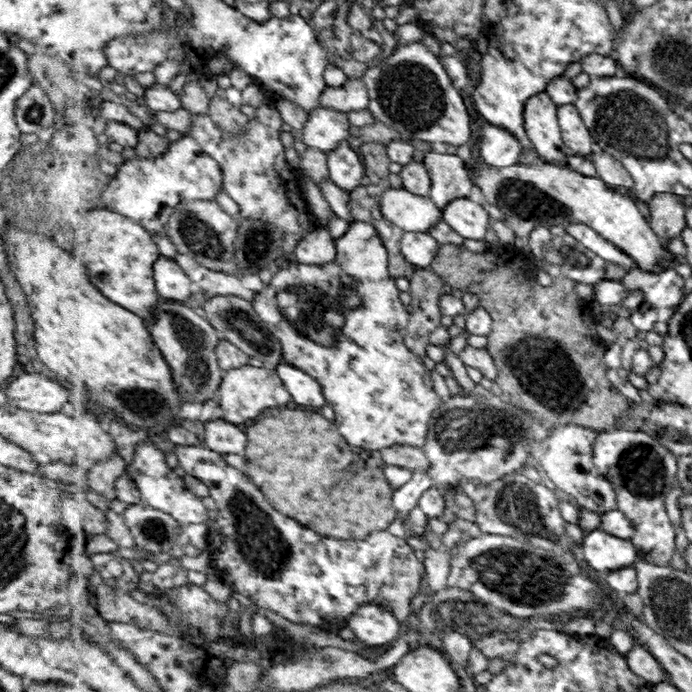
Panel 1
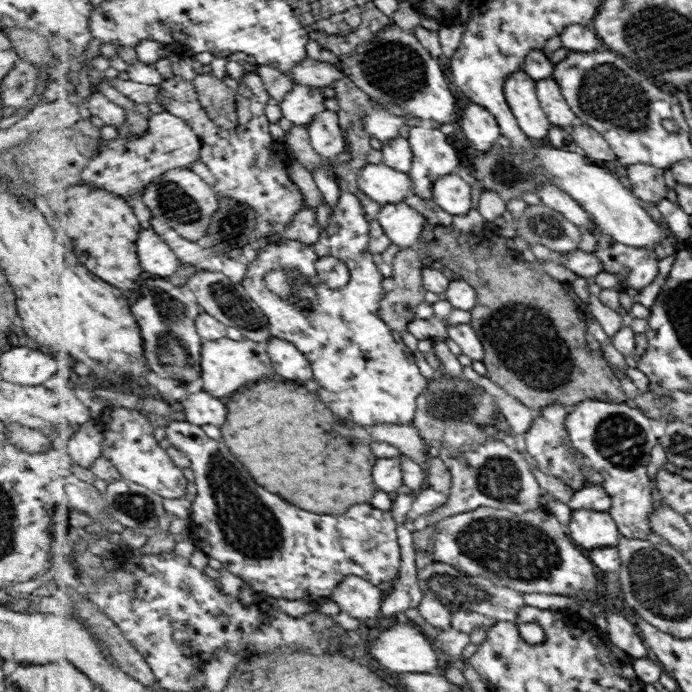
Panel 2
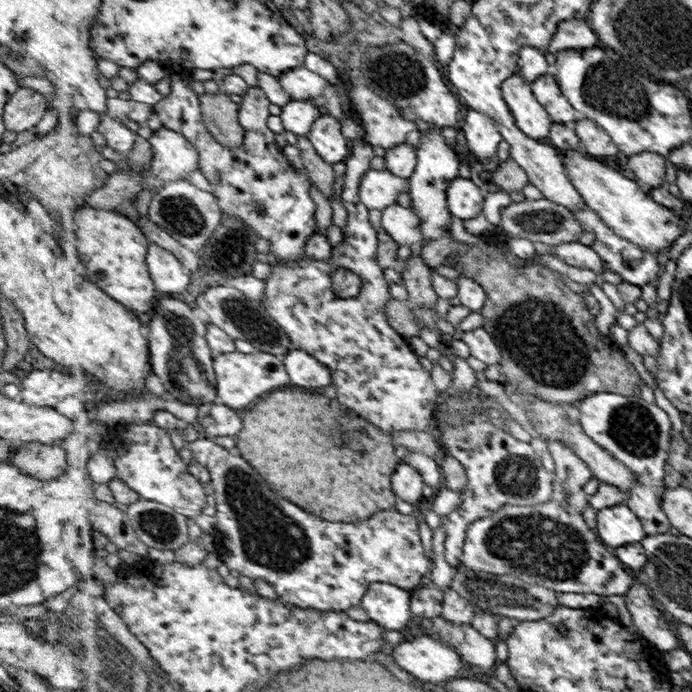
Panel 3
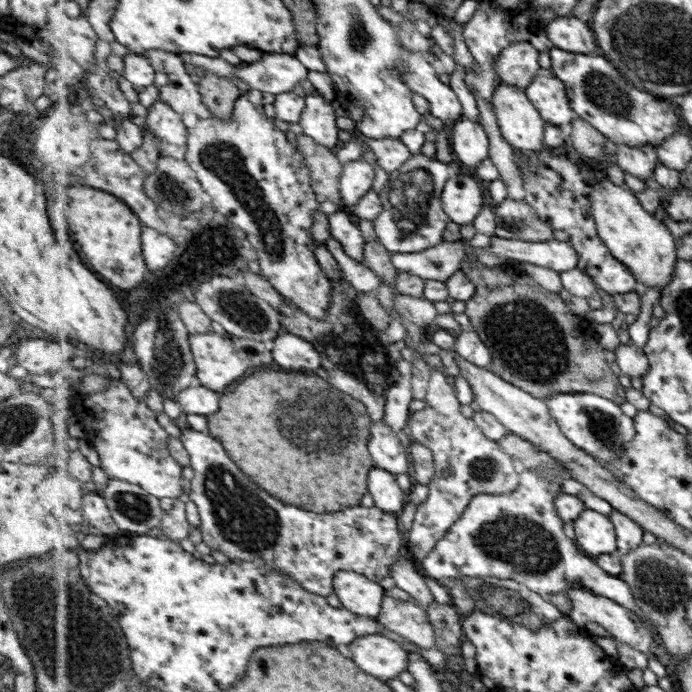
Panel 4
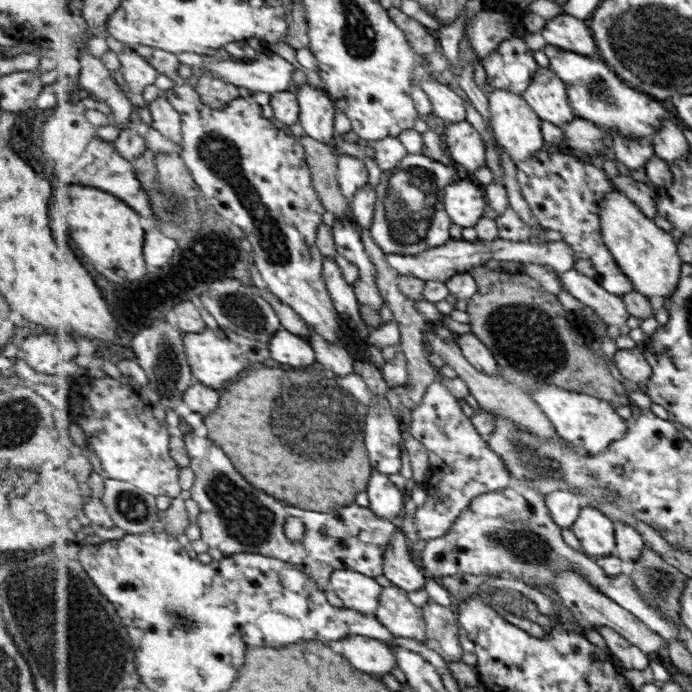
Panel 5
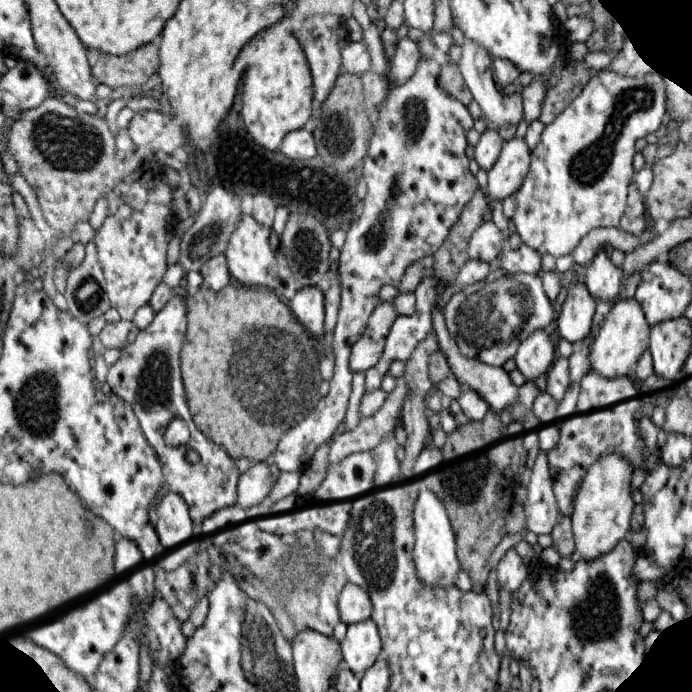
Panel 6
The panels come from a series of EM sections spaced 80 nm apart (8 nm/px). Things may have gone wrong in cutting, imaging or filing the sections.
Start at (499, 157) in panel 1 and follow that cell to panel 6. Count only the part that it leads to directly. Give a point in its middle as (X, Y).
(579, 309)

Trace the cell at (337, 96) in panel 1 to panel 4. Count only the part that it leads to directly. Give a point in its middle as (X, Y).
(277, 75)

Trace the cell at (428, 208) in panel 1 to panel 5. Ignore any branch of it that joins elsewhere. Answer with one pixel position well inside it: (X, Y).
(353, 172)

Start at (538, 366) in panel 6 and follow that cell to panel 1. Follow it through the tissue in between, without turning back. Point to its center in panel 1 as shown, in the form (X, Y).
(468, 219)

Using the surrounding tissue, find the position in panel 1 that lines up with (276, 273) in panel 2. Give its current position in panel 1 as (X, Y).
(293, 298)

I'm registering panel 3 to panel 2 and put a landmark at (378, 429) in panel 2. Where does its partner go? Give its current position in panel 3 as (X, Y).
(397, 435)

